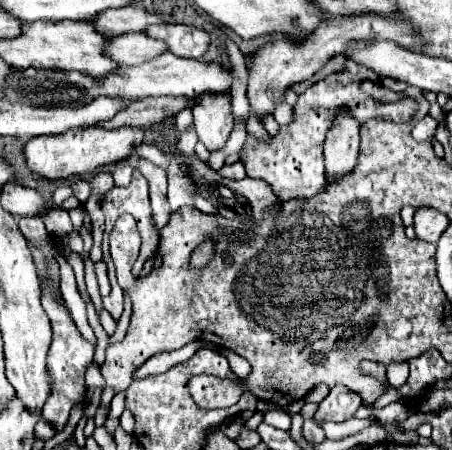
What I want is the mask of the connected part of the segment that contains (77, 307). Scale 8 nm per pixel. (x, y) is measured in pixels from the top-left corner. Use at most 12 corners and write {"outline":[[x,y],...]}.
{"outline":[[59,251],[62,292],[80,334],[96,348],[98,340],[88,324],[86,304],[78,292],[72,266]]}

